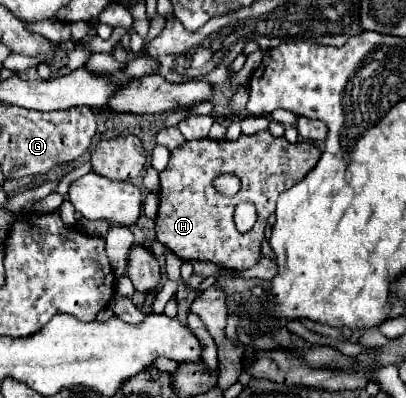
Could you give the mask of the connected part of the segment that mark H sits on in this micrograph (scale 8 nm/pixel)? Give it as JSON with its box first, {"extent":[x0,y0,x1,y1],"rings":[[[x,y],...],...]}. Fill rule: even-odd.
{"extent":[155,132,321,270],"rings":[[[269,132],[253,136],[239,136],[239,140],[191,140],[171,152],[167,168],[161,176],[161,206],[155,220],[157,240],[177,254],[181,260],[205,260],[229,270],[247,270],[257,264],[261,256],[261,242],[265,238],[267,218],[275,212],[277,196],[297,182],[319,162],[321,152],[307,142],[289,144],[285,138],[273,138]],[[221,174],[235,174],[241,178],[241,190],[233,198],[225,198],[213,188],[213,178]],[[249,200],[257,206],[255,226],[241,234],[233,222],[233,208],[237,202]]]}

